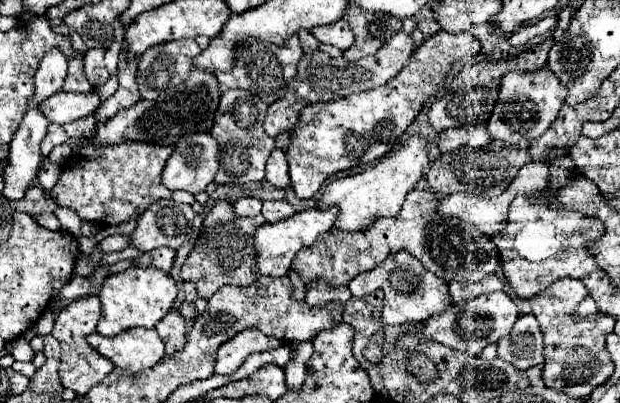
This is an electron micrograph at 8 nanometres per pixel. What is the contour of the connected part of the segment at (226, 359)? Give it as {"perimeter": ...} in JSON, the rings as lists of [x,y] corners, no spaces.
{"perimeter":[[[257,329],[241,331],[231,341],[227,341],[219,347],[217,359],[215,359],[215,373],[231,375],[241,367],[241,363],[247,359],[247,355],[251,355],[255,351],[269,351],[279,345],[281,345],[281,341],[267,337]]]}

